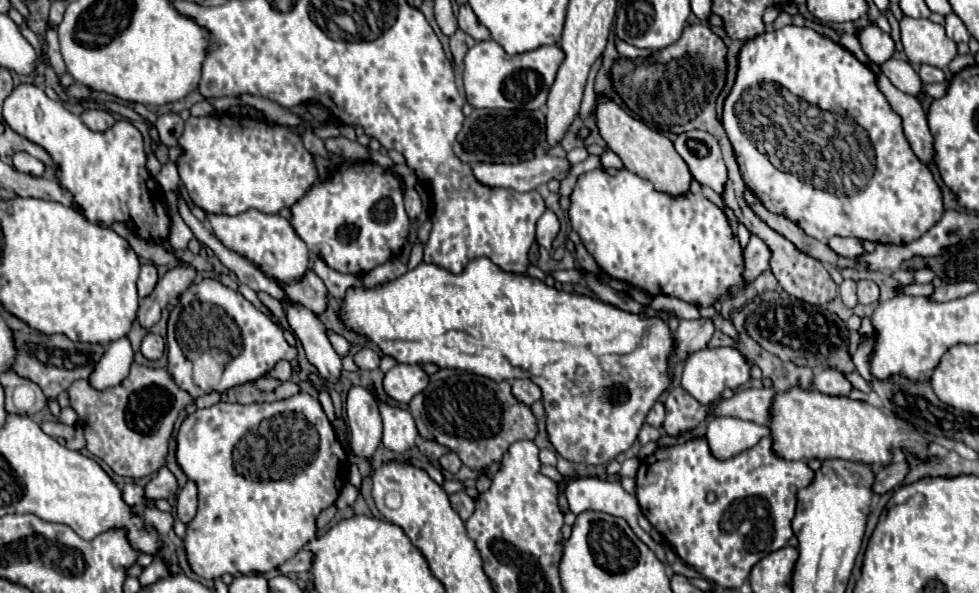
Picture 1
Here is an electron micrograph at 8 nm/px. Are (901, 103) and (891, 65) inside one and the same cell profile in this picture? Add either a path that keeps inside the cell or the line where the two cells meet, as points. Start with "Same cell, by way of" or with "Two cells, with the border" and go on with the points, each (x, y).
Two cells, with the border (879, 68), (898, 90), (919, 99)

